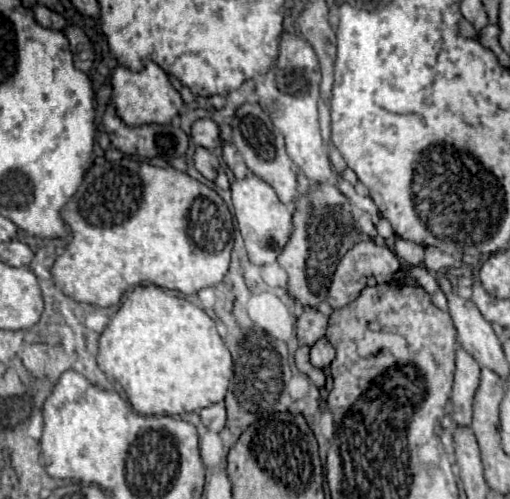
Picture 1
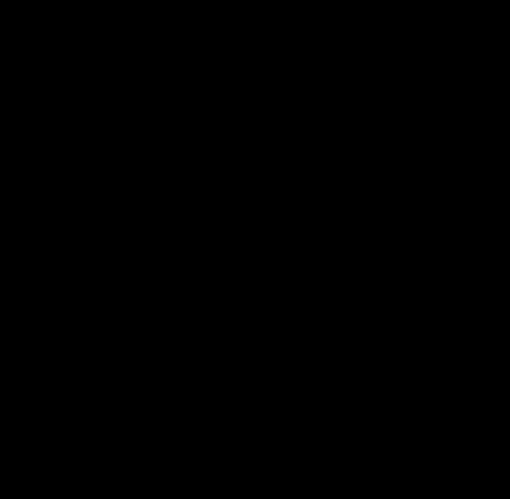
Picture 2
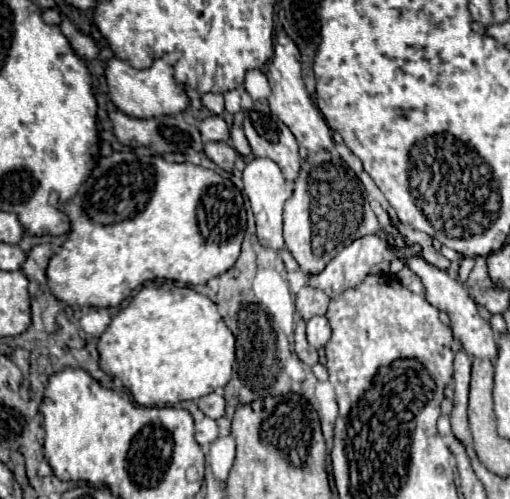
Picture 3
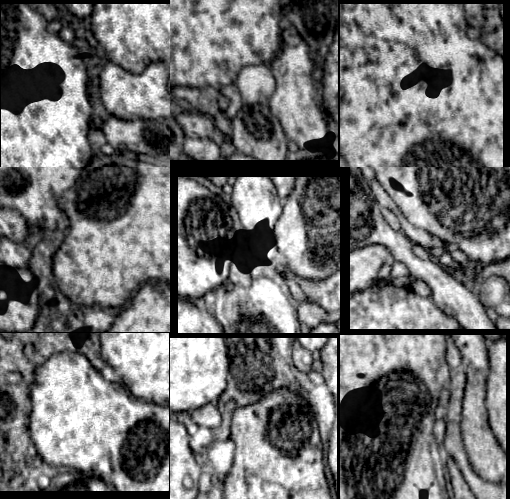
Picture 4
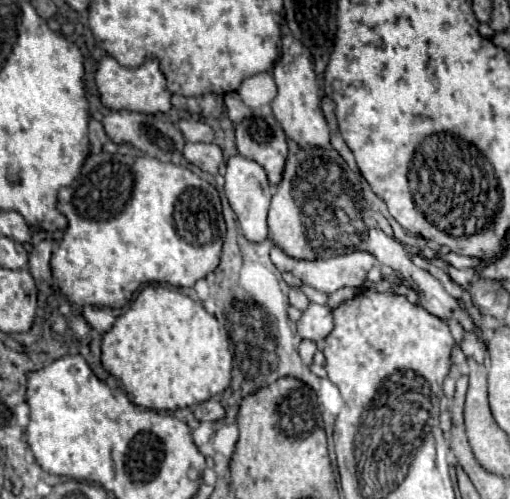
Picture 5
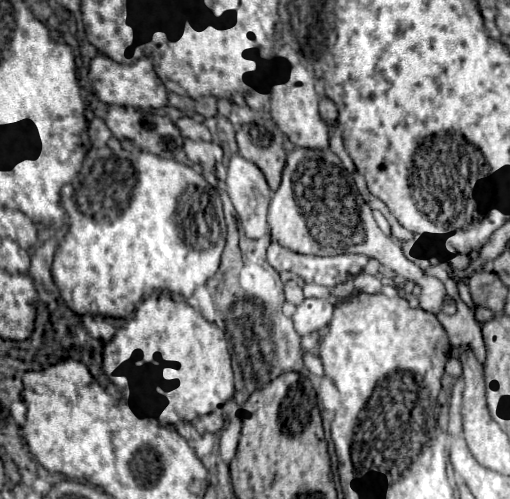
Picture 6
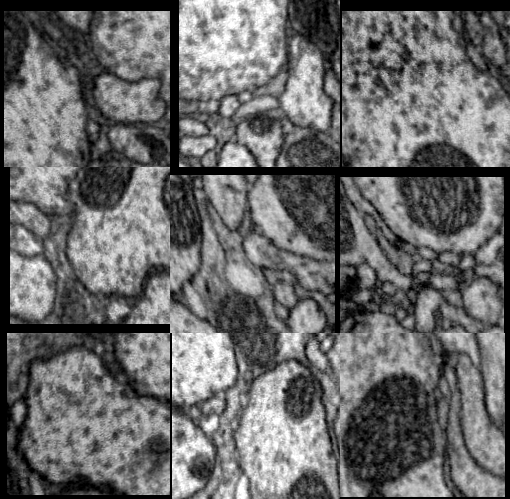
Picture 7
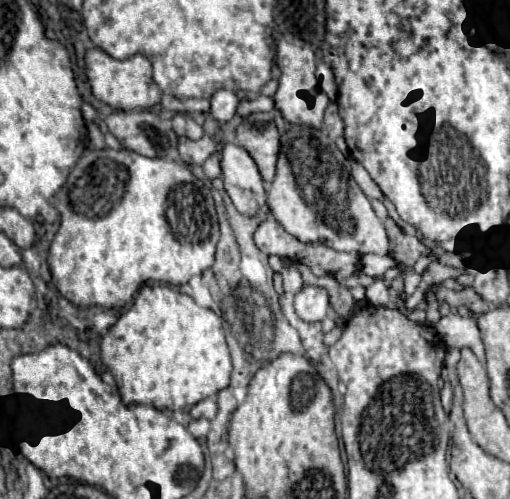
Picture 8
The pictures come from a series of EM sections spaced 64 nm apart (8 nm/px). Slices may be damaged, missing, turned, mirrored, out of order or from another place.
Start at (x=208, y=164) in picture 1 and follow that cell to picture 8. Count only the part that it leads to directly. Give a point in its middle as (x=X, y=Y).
(x=190, y=152)

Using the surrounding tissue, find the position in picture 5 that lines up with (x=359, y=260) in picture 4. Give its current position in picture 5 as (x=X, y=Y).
(x=349, y=264)

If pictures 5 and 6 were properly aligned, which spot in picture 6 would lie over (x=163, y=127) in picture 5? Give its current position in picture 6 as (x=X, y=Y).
(x=164, y=125)

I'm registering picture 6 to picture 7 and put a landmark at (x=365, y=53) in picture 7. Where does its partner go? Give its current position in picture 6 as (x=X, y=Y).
(x=368, y=47)

